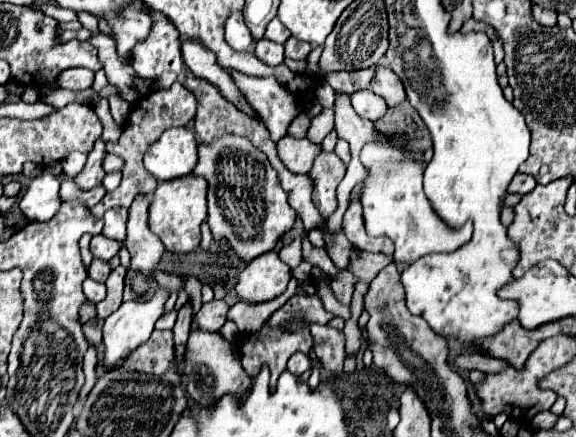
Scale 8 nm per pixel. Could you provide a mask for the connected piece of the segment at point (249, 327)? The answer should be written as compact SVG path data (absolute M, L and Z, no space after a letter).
M292 278L286 292L280 294L278 298L270 300L270 302L262 302L262 304L250 304L250 302L238 302L228 310L228 318L236 322L238 332L240 334L250 334L250 332L258 332L264 322L272 316L274 310L278 310L288 298L292 298L296 294L298 288L298 280Z

